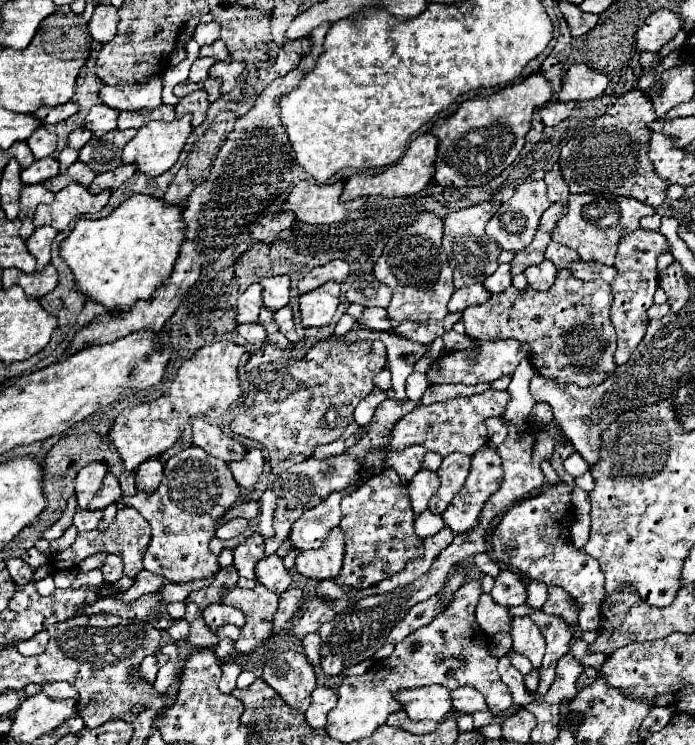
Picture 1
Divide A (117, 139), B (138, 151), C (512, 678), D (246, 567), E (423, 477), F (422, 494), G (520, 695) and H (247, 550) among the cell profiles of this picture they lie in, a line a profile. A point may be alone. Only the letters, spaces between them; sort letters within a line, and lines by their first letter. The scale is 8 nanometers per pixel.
A
B
C G
D H
E F

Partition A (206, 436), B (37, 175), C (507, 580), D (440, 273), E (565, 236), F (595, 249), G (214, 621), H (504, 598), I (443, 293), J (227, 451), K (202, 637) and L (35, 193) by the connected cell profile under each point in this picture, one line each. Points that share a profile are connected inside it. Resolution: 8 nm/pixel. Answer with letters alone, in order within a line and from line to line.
A J
B
C H
D I
E F
G
K
L

